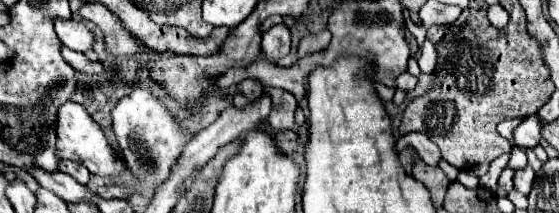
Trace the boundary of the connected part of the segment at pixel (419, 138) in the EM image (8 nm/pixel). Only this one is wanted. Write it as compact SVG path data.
M392 125L394 134L397 135L396 138L396 151L400 153L408 145L414 147L420 154L420 157L424 163L431 166L437 166L441 154L438 146L423 133L411 132L407 135L400 136L397 127L399 125Z

